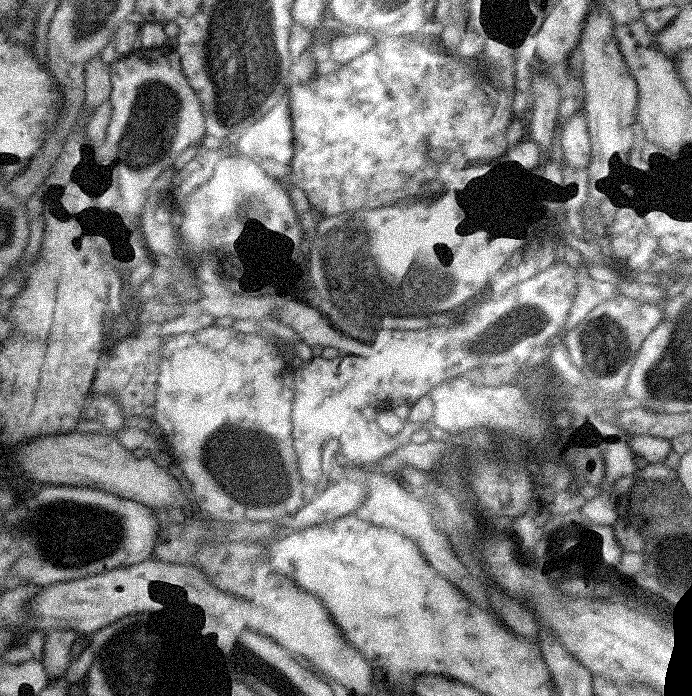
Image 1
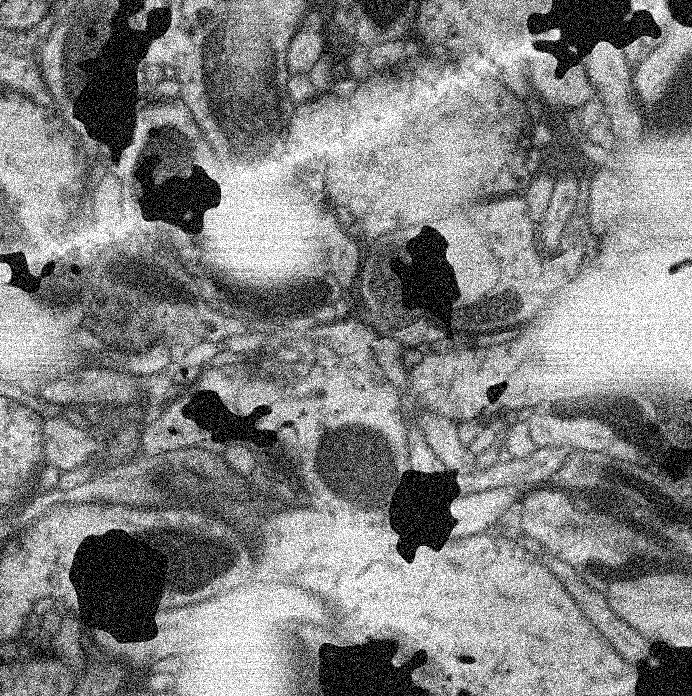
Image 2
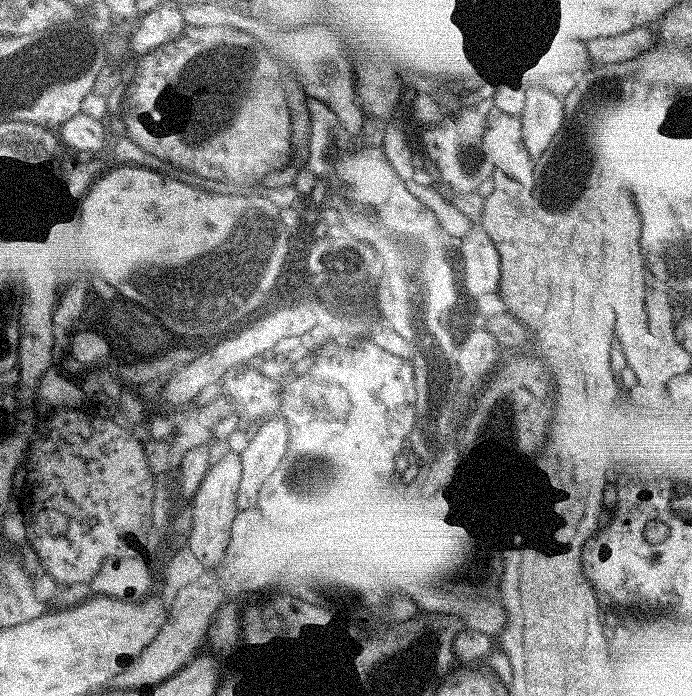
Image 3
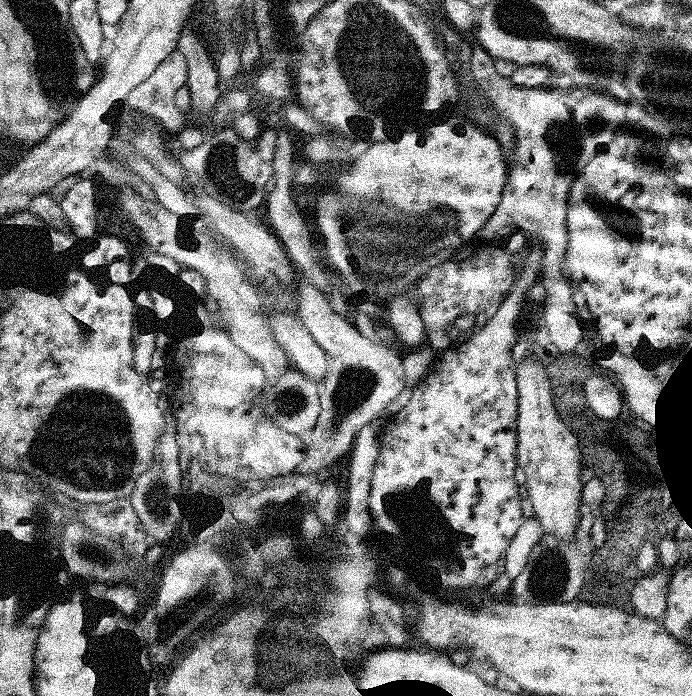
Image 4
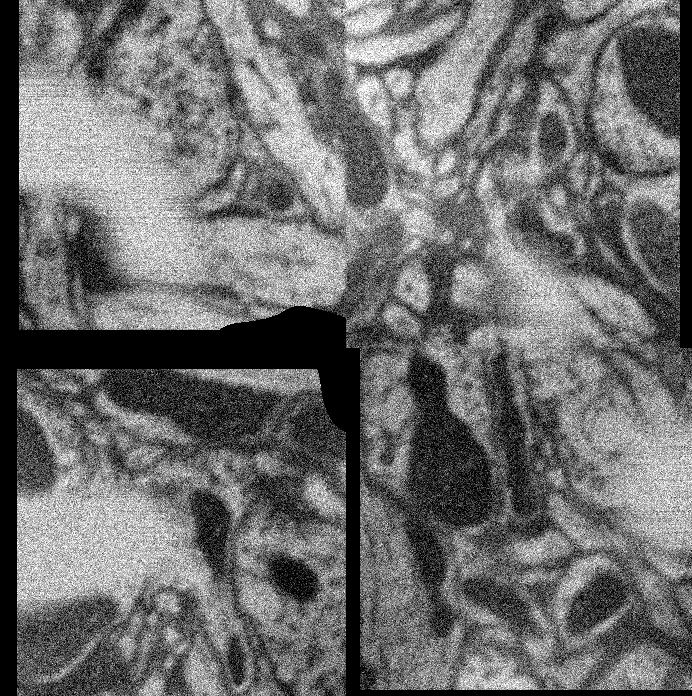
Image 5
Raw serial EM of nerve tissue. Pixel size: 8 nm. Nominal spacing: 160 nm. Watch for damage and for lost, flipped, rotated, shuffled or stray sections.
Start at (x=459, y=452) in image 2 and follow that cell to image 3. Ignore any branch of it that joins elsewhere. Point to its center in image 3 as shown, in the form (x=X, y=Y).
(x=213, y=506)

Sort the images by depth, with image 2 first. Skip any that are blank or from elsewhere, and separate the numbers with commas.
2, 1, 3, 5, 4

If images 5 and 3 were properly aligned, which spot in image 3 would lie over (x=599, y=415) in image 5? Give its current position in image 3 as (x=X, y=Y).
(x=343, y=428)

